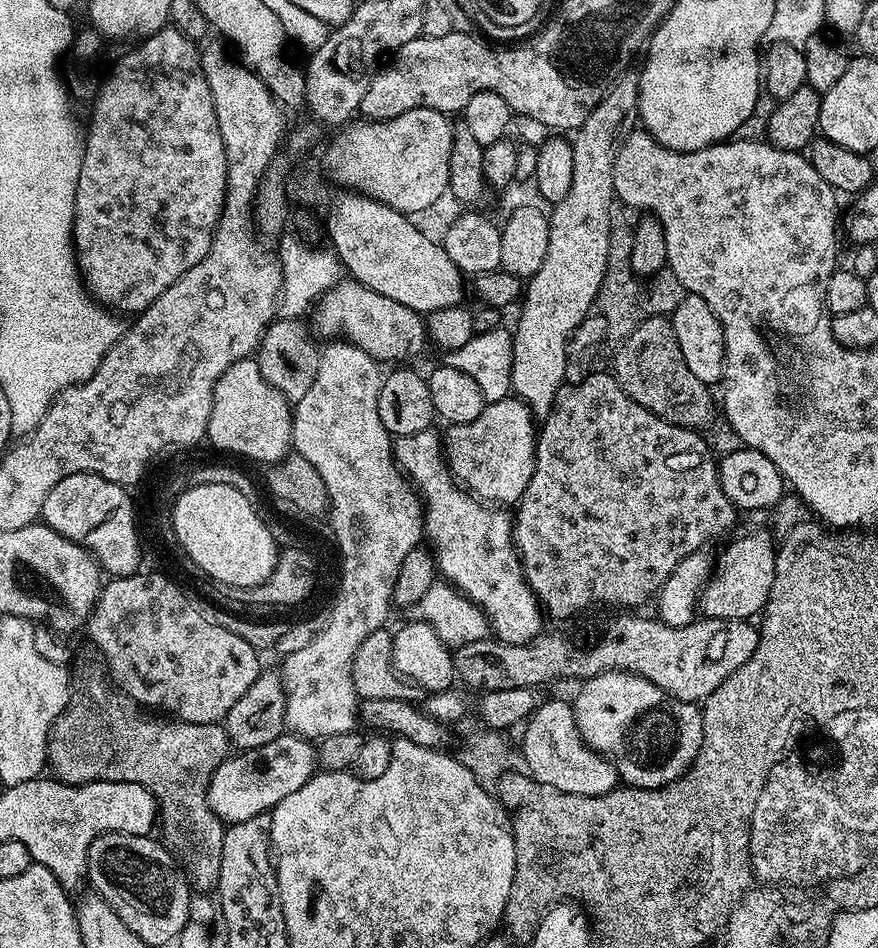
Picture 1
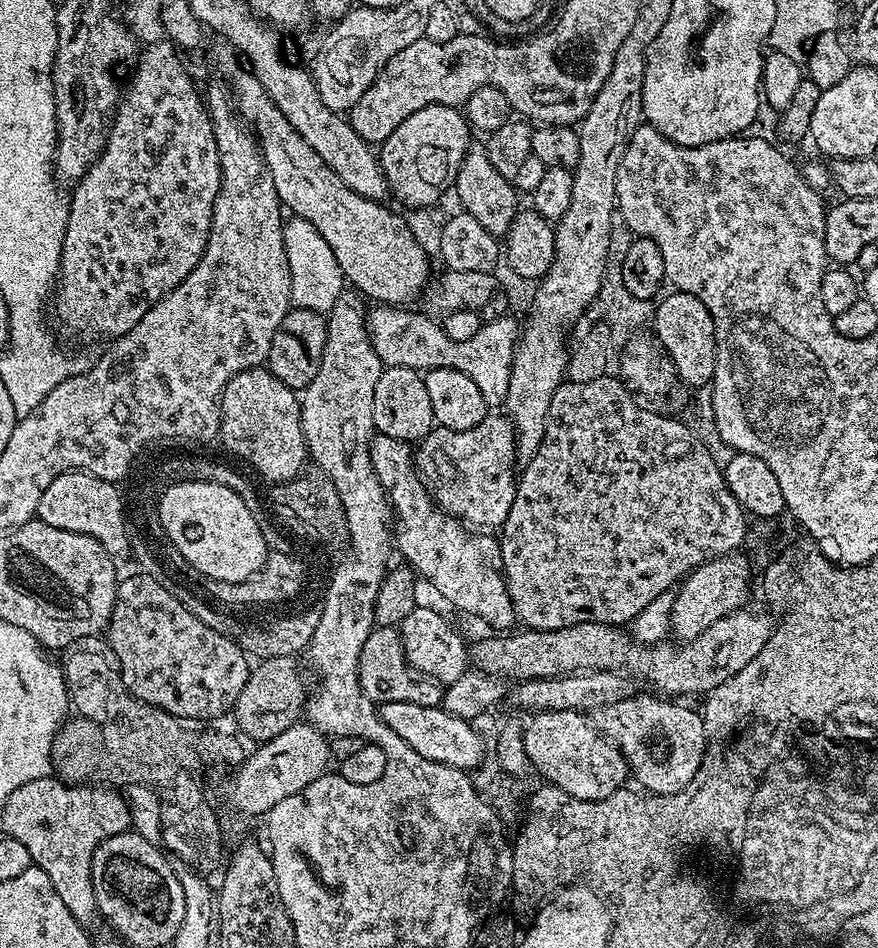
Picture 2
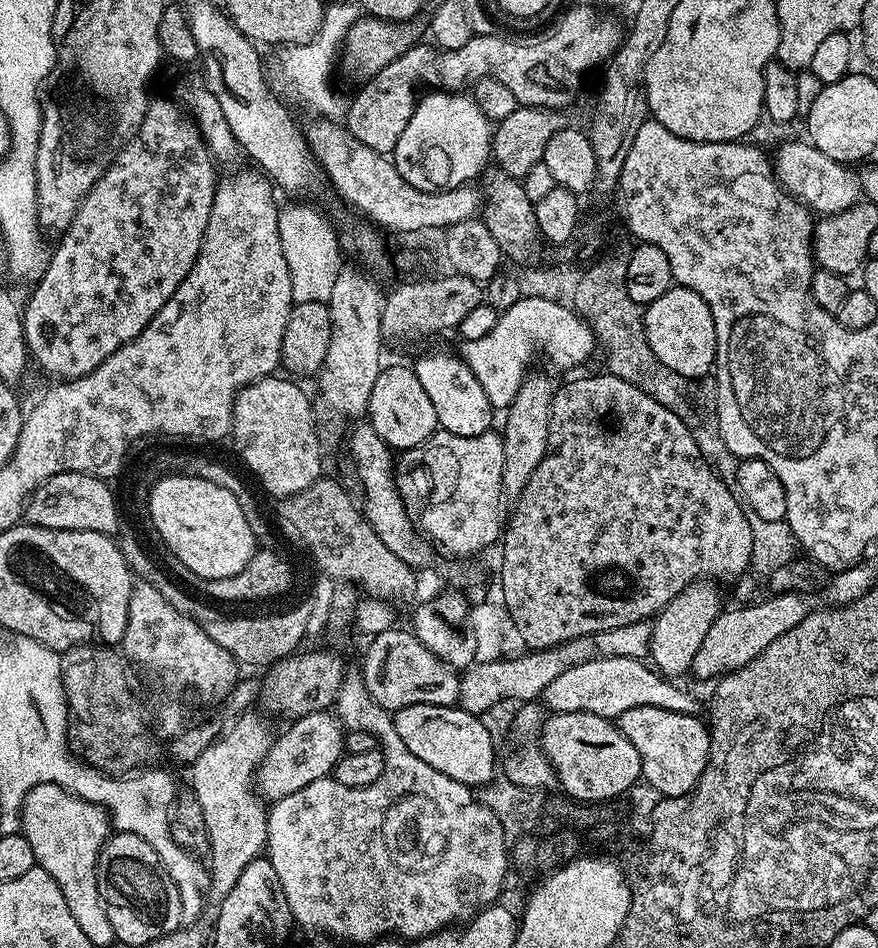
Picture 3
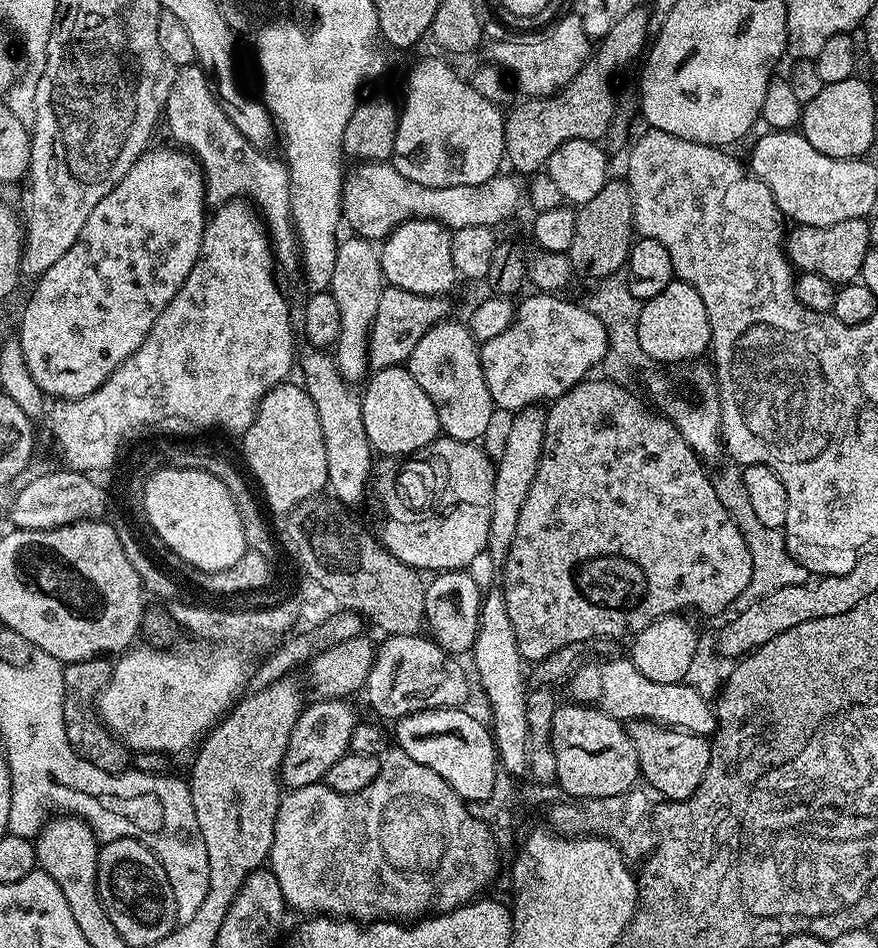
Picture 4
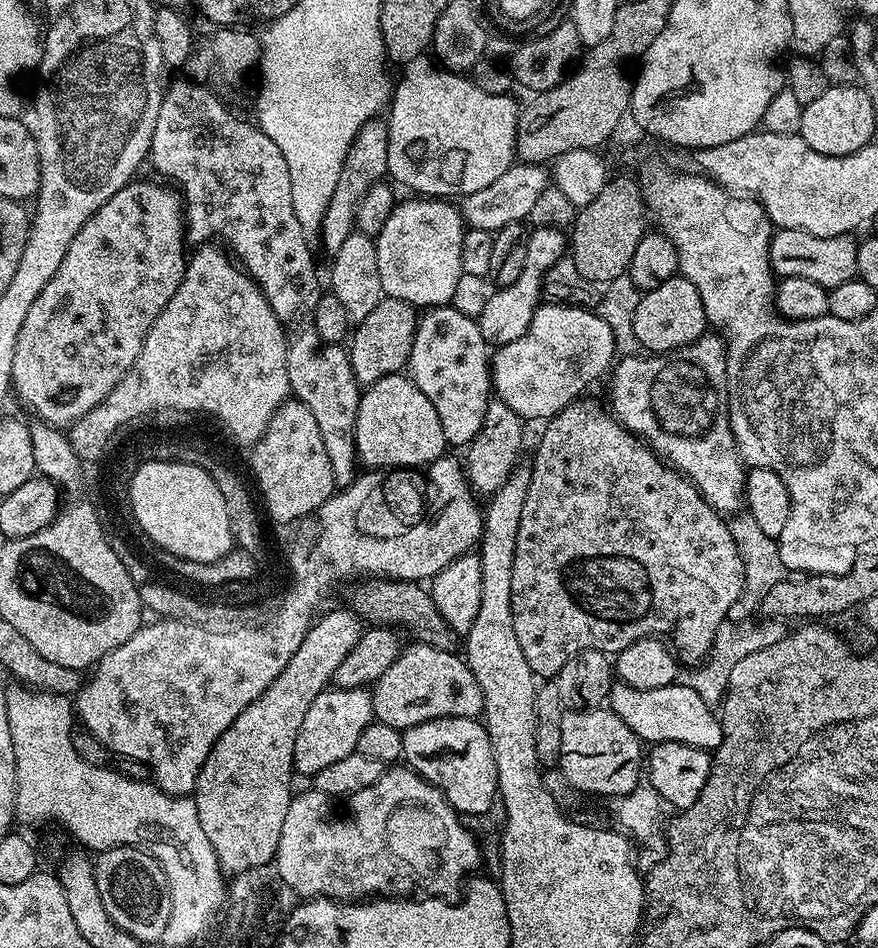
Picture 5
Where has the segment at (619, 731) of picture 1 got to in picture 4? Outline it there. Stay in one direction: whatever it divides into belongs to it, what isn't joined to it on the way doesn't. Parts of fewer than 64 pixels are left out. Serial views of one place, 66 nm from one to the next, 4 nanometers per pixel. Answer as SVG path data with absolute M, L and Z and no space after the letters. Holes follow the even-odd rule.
M633 720L627 725L627 730L628 737L634 742L640 775L647 787L657 788L665 801L685 800L694 794L694 790L698 790L712 757L711 743L705 737L665 728L653 720Z

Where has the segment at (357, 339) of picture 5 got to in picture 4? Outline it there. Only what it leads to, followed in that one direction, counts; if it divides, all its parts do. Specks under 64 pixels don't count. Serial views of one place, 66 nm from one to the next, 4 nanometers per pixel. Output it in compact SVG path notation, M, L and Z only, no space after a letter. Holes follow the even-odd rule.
M385 287L382 299L378 302L378 314L374 316L372 332L368 336L368 366L369 369L395 368L403 365L414 354L414 346L422 342L422 334L435 324L447 321L447 295L423 296L410 294L410 290L398 290Z

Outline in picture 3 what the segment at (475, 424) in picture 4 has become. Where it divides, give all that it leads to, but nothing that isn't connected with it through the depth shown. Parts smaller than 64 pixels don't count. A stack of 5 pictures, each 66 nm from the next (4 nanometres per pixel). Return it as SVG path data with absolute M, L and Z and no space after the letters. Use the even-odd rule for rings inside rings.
M428 352L420 361L415 361L414 367L418 382L422 382L434 405L436 423L443 431L461 438L474 438L493 427L494 409L490 406L490 398L486 398L486 390L482 390L478 378L474 378L470 366L466 366L459 354Z

